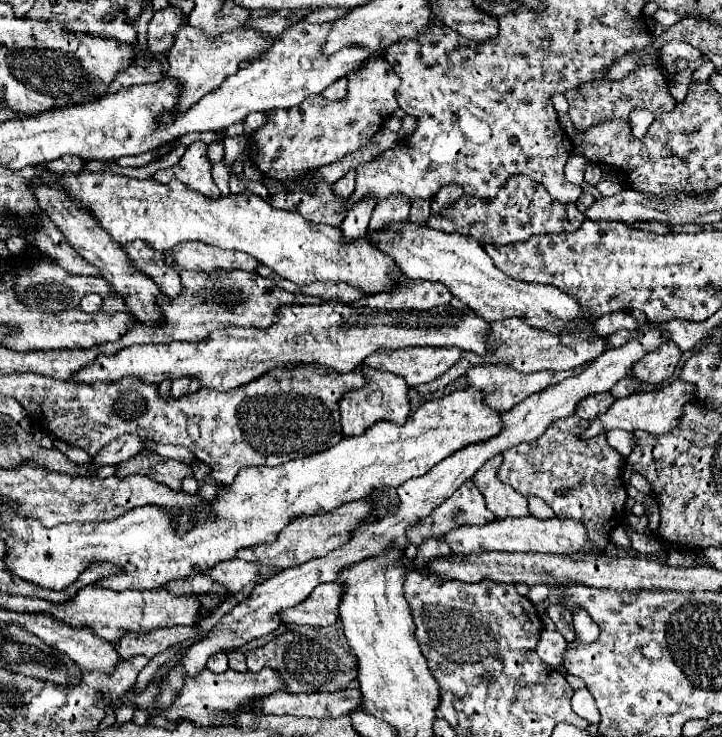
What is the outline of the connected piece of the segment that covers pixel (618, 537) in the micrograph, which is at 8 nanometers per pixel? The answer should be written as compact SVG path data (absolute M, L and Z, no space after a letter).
M618 527L614 533L610 533L610 543L616 545L616 547L624 547L624 549L630 549L632 547L632 541L628 537L628 531Z

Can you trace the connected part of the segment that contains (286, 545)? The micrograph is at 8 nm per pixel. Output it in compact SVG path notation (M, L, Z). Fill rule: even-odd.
M360 499L360 501L340 505L338 509L324 513L324 515L294 517L294 521L290 521L290 525L286 525L286 529L282 529L278 533L274 543L254 545L254 549L242 549L242 553L238 553L238 557L246 559L246 561L264 563L264 565L278 565L282 569L296 567L300 563L316 559L316 557L324 557L332 549L342 547L350 539L350 533L356 529L356 525L362 521L362 517L368 517L372 513L372 509L374 509L372 501Z

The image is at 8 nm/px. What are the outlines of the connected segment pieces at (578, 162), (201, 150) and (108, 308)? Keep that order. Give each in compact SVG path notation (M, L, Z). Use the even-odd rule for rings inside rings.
M578 155L570 156L568 163L566 163L566 179L574 185L582 185L584 183L584 171L586 163L582 157Z
M202 141L192 143L186 149L186 153L182 155L180 163L176 163L174 167L158 171L154 175L154 179L160 181L160 183L170 183L170 181L176 179L176 181L184 183L186 187L196 189L210 199L218 199L220 191L218 191L218 187L214 185L214 179L212 179L212 164L207 157L207 148L206 143L202 143ZM192 179L196 181L194 185L190 185Z
M110 293L110 297L106 297L102 301L102 311L104 313L128 313L130 307L126 307L126 297L118 297L118 293Z

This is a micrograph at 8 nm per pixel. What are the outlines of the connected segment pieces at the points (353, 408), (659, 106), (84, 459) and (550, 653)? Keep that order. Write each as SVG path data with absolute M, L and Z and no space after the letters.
M362 365L360 371L366 377L366 385L356 389L356 391L344 393L344 397L340 399L340 415L342 415L344 435L362 435L370 425L374 425L376 421L384 421L384 419L402 425L410 413L406 381L394 373L376 371L376 369L370 369L366 365Z
M640 65L636 71L632 71L622 81L596 79L596 81L584 83L576 91L566 93L566 99L570 105L568 115L578 131L586 131L598 123L602 123L606 119L614 119L614 117L622 119L622 121L630 121L630 111L634 111L634 109L648 109L656 117L660 117L662 113L674 109L674 105L676 105L674 97L670 95L670 89L668 89L668 79L664 77L660 65Z
M54 439L54 447L56 447L56 449L62 449L62 453L68 455L68 457L70 457L72 461L76 461L76 463L90 463L90 461L92 461L86 451L78 449L78 447L72 447L72 445L68 445L68 443L62 443L60 439Z
M544 629L542 637L538 641L536 653L550 667L560 667L562 665L562 655L566 653L566 647L568 647L568 643L566 643L566 639L558 631Z

